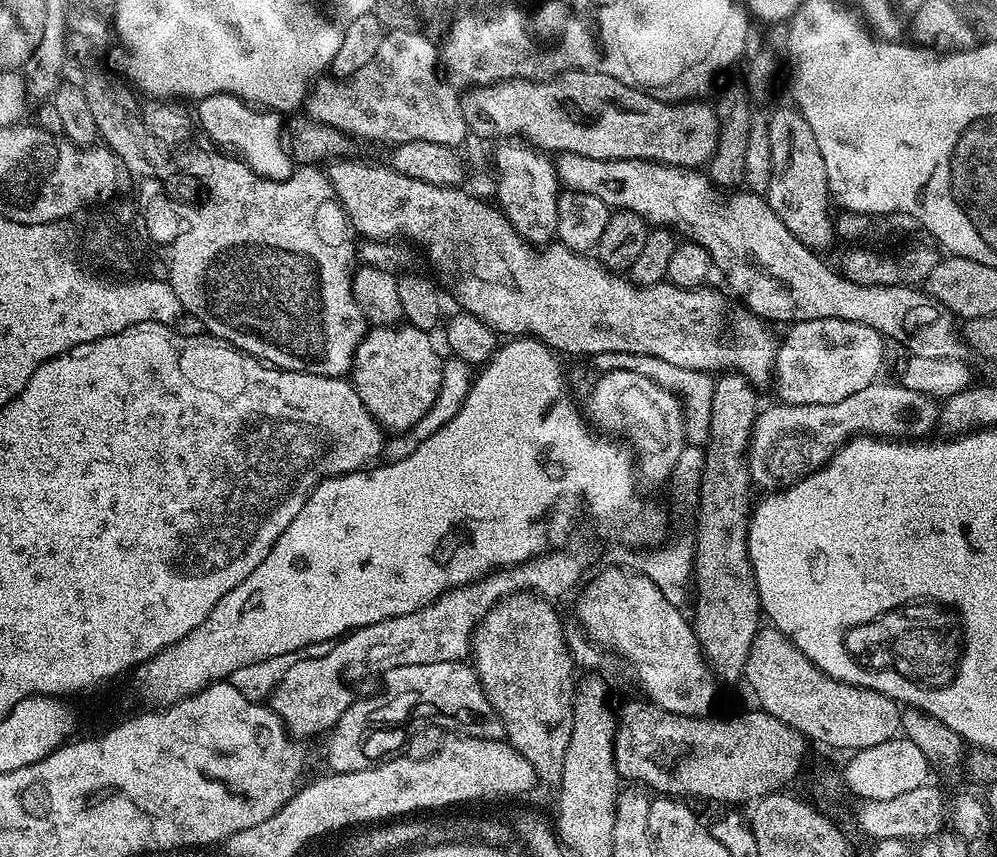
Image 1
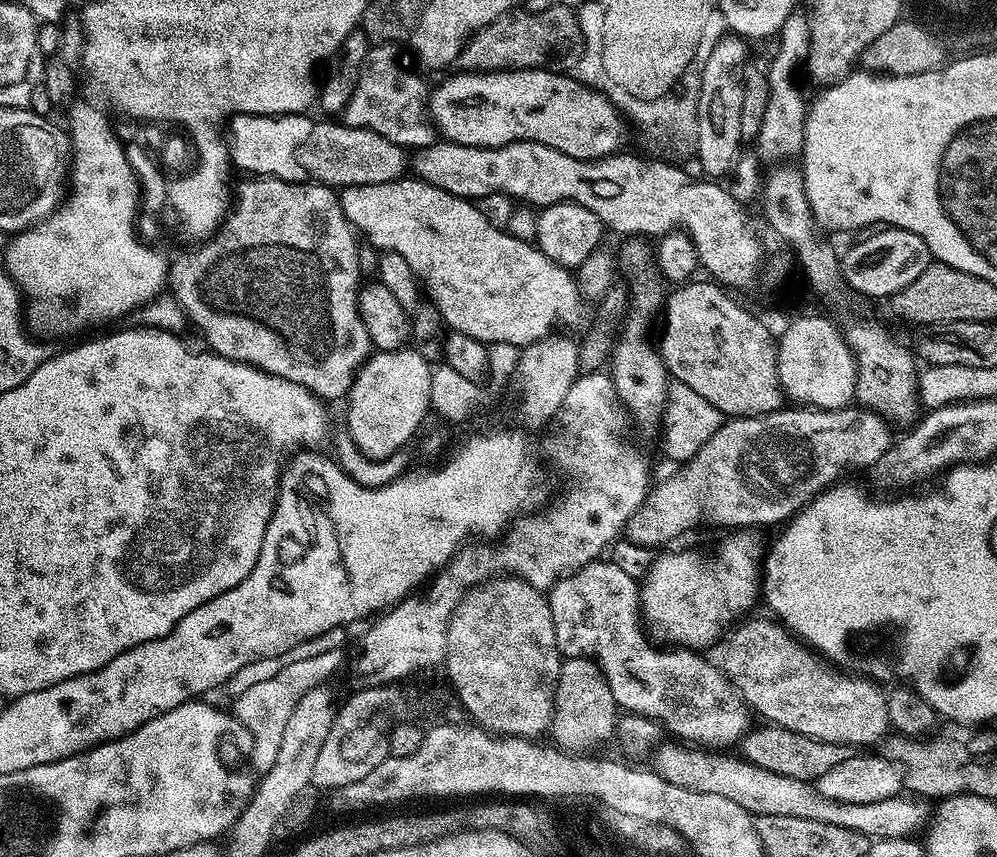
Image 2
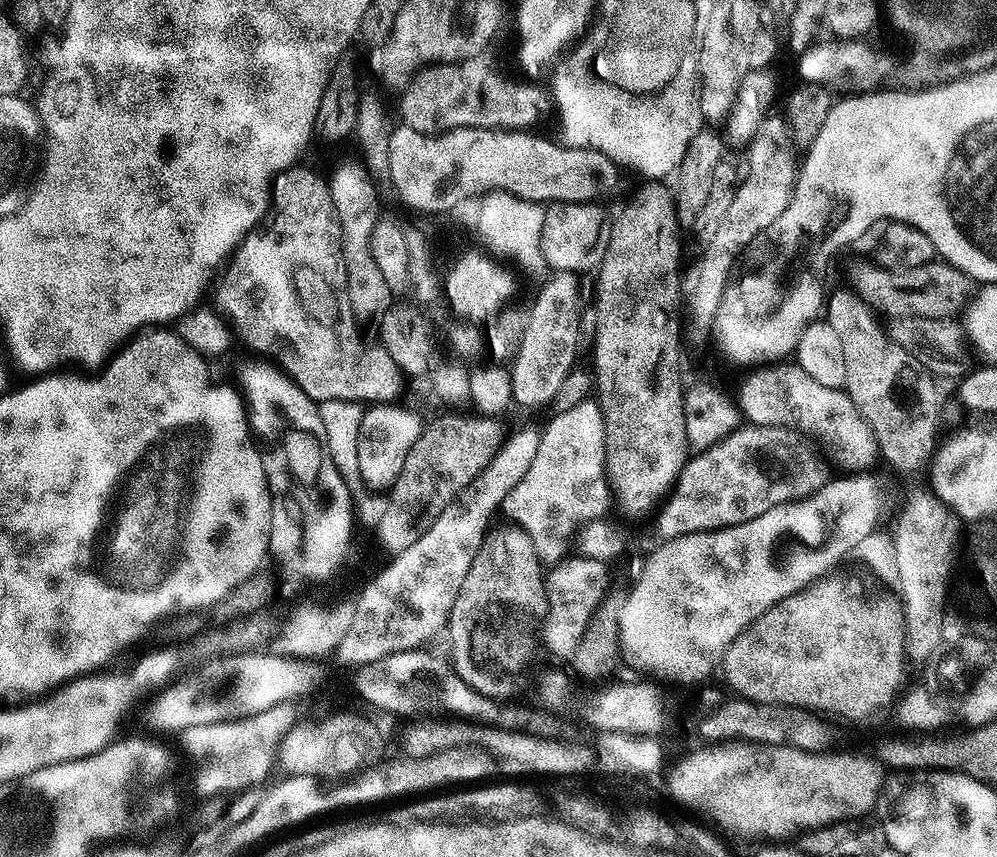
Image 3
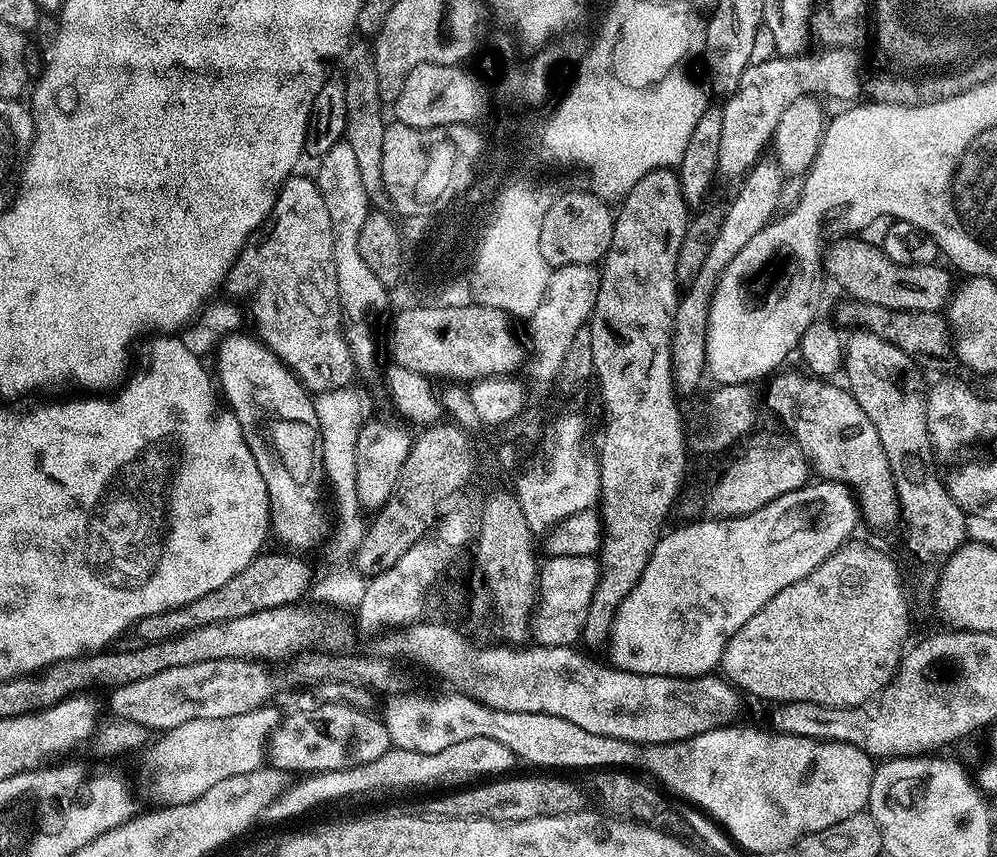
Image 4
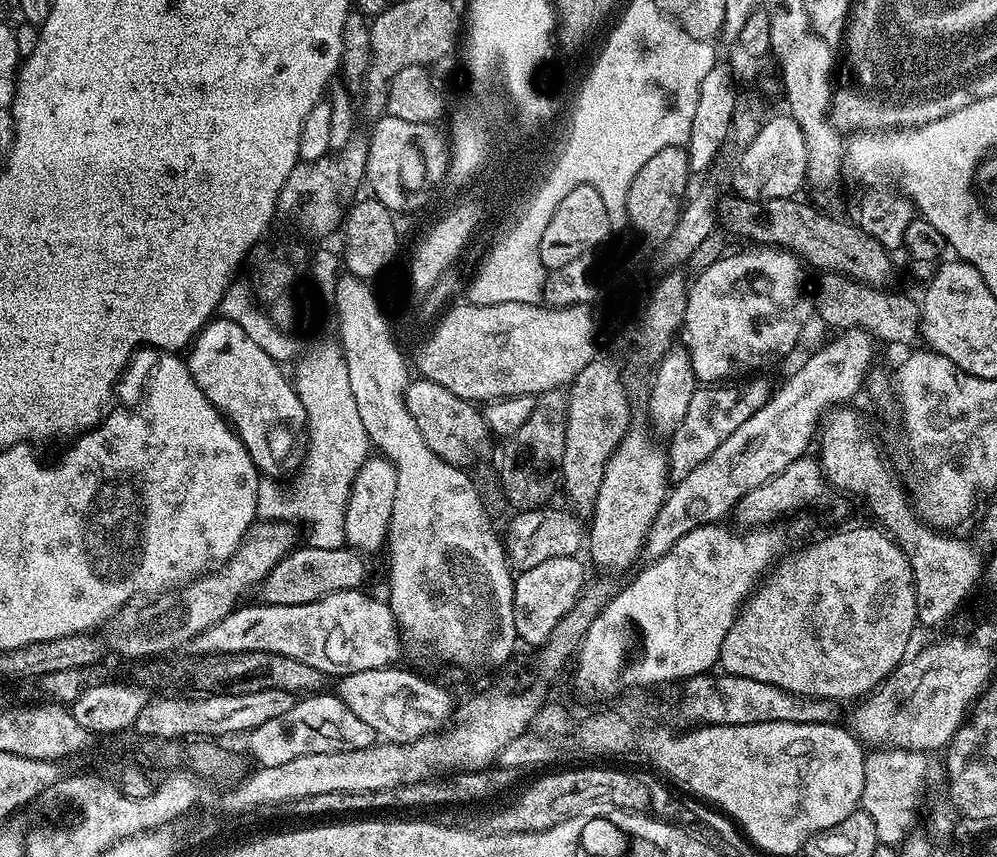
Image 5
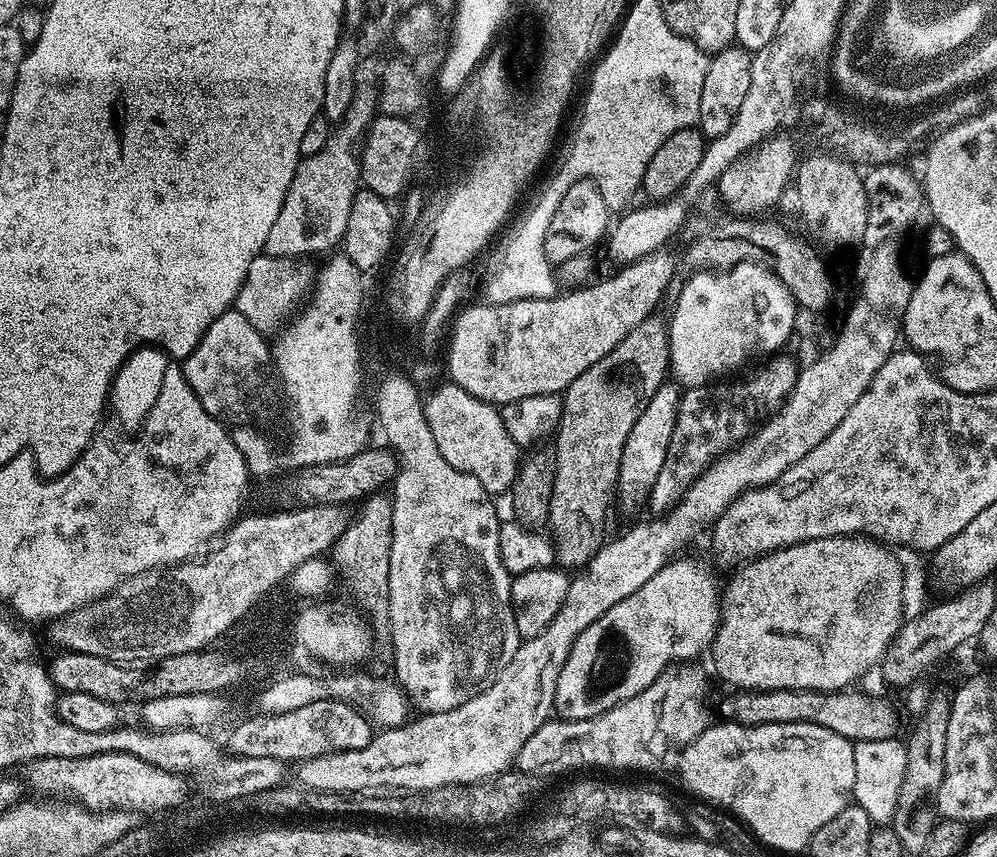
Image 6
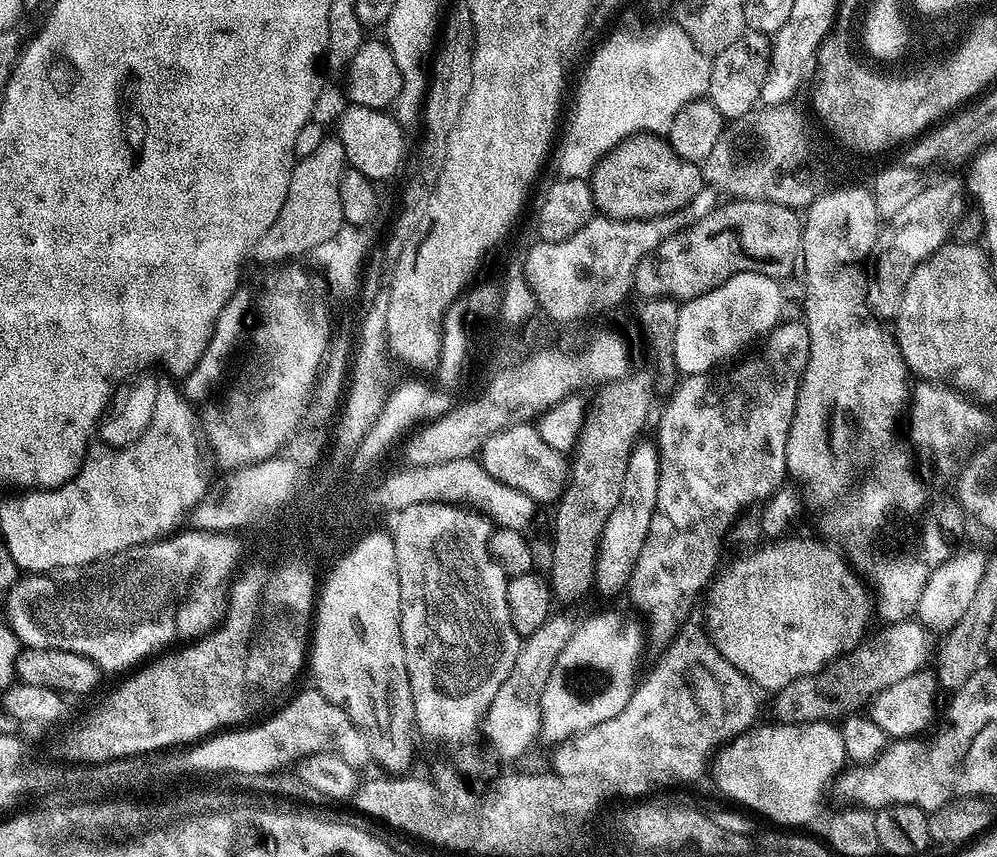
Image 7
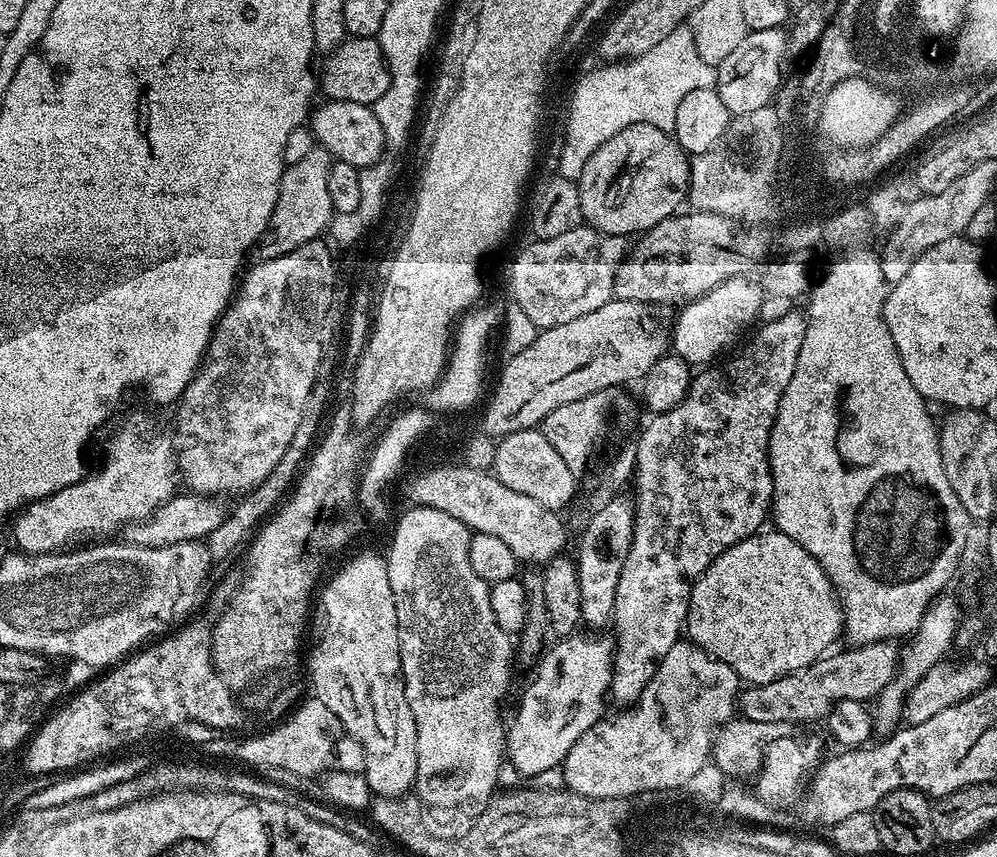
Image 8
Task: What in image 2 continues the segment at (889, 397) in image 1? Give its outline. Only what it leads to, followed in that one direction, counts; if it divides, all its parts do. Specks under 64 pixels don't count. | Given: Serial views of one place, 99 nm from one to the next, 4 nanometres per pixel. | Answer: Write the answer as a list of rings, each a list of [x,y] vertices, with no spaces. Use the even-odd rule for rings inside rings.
[[[781,406],[777,412],[766,412],[758,416],[738,416],[735,418],[725,419],[724,425],[705,442],[704,445],[697,447],[693,451],[690,459],[681,463],[673,476],[668,476],[660,485],[653,487],[649,491],[648,496],[642,502],[641,506],[635,514],[629,518],[626,527],[626,537],[632,544],[637,544],[640,548],[656,548],[659,544],[668,544],[671,540],[679,538],[683,532],[688,532],[691,528],[696,528],[699,524],[713,524],[716,528],[728,528],[724,530],[756,530],[759,524],[780,524],[792,519],[801,508],[806,507],[811,500],[816,499],[821,492],[827,492],[841,479],[843,472],[848,472],[851,468],[871,469],[873,464],[878,462],[878,458],[882,458],[882,454],[886,454],[886,450],[892,445],[894,439],[893,429],[888,421],[882,419],[876,412],[869,412],[867,408],[859,406],[849,406],[840,408],[836,412],[829,412],[811,406]]]

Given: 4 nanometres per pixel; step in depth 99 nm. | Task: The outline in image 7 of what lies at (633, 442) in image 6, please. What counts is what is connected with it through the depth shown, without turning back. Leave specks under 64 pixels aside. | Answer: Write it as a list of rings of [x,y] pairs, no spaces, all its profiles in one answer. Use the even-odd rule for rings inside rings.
[[[641,439],[632,447],[630,462],[626,462],[626,478],[622,482],[622,498],[618,498],[618,506],[610,510],[610,518],[606,518],[606,526],[602,530],[600,549],[596,555],[595,585],[612,590],[627,585],[632,576],[634,566],[638,562],[638,554],[642,554],[642,542],[646,542],[646,534],[650,530],[650,518],[654,514],[654,506],[658,502],[658,470],[660,469],[660,449],[651,439]]]

